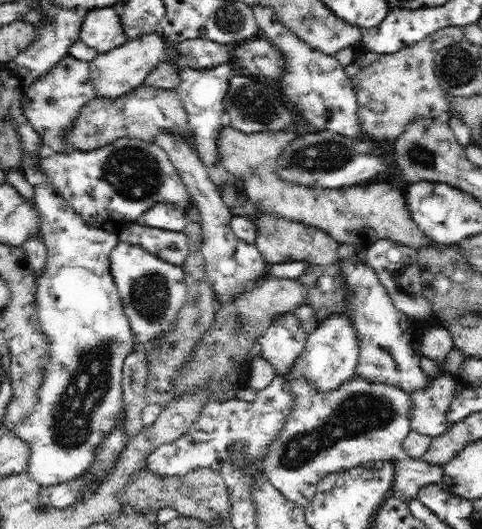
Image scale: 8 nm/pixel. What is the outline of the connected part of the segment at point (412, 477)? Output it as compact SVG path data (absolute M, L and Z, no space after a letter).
M408 457L392 462L397 471L397 479L392 493L396 493L406 501L417 500L421 489L426 485L442 484L443 466Z

